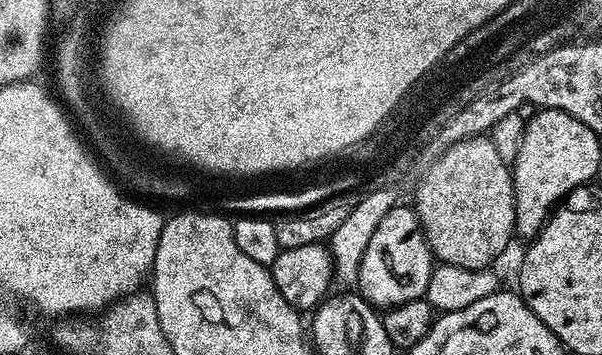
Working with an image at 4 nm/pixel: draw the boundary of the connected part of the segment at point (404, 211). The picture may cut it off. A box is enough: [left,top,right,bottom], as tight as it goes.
[357,204,432,308]

